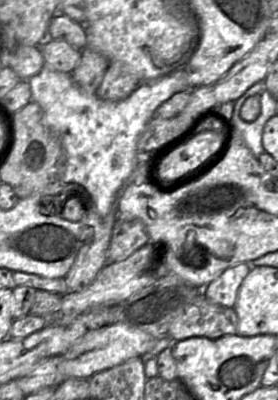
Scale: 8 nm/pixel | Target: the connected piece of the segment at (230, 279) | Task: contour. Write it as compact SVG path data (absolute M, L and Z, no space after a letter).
M238 263L227 268L202 289L205 298L212 303L233 308L239 288L250 269L247 263Z

